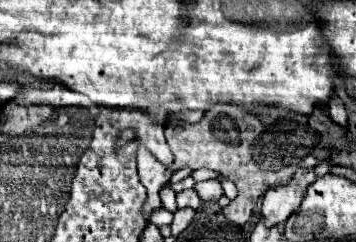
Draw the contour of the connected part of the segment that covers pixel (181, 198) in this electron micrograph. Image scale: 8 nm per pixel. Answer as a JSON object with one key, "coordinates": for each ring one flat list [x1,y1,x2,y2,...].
{"coordinates":[[183,190,183,192,177,192,177,206,183,208,183,206,191,206,193,210,201,206,201,200,197,196,195,190]]}

